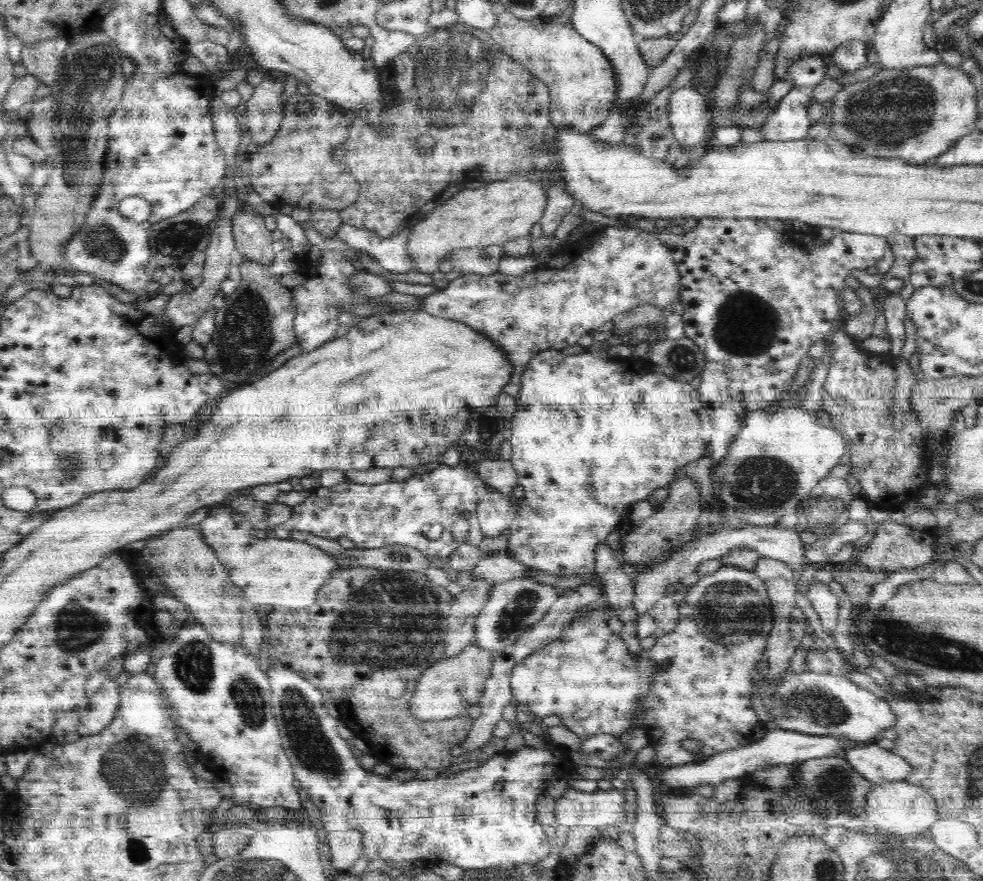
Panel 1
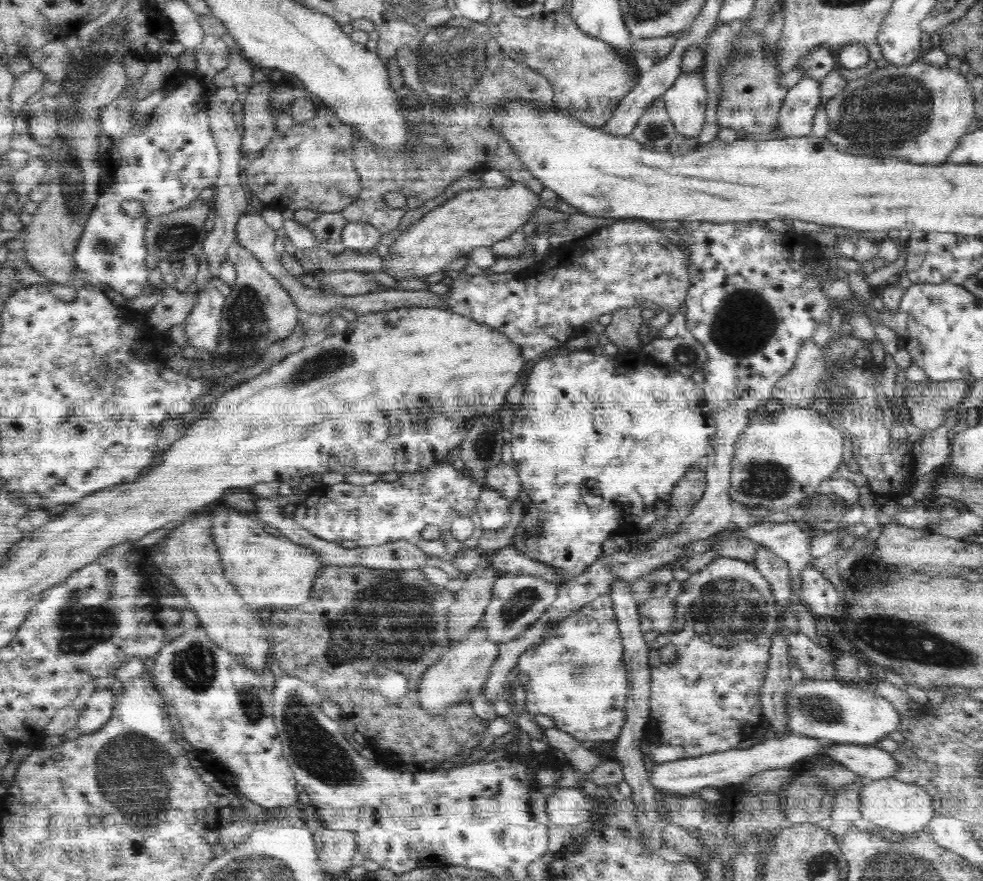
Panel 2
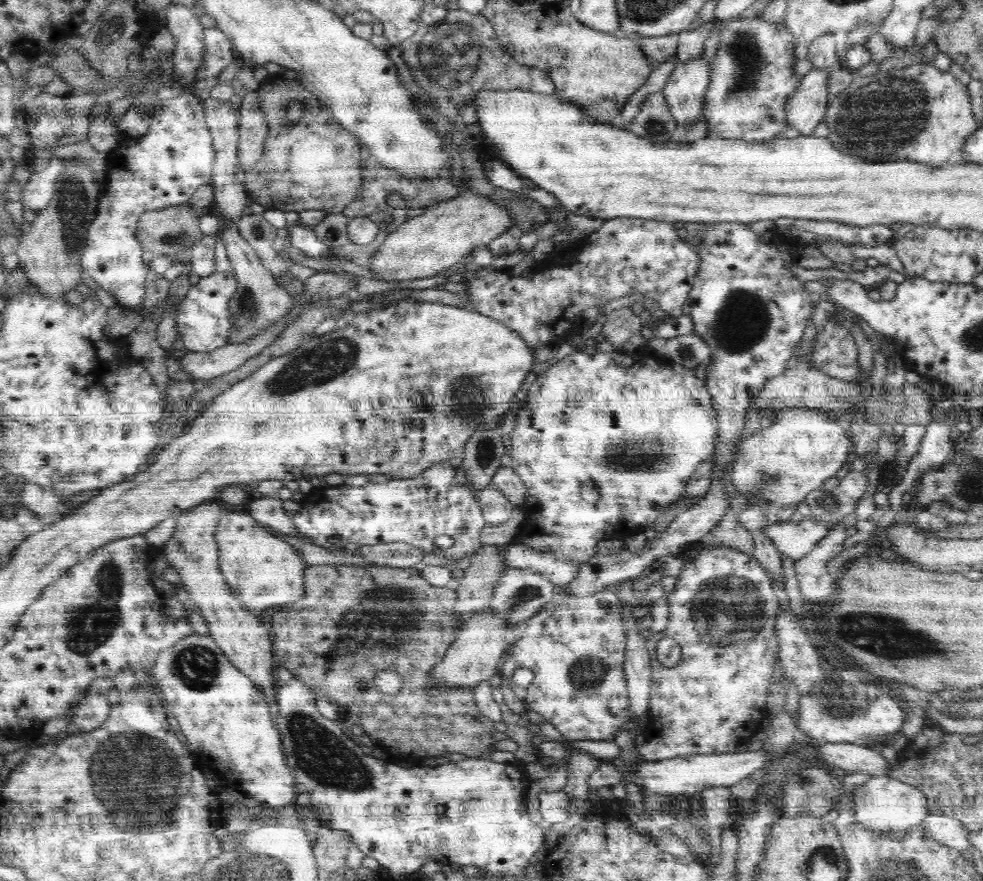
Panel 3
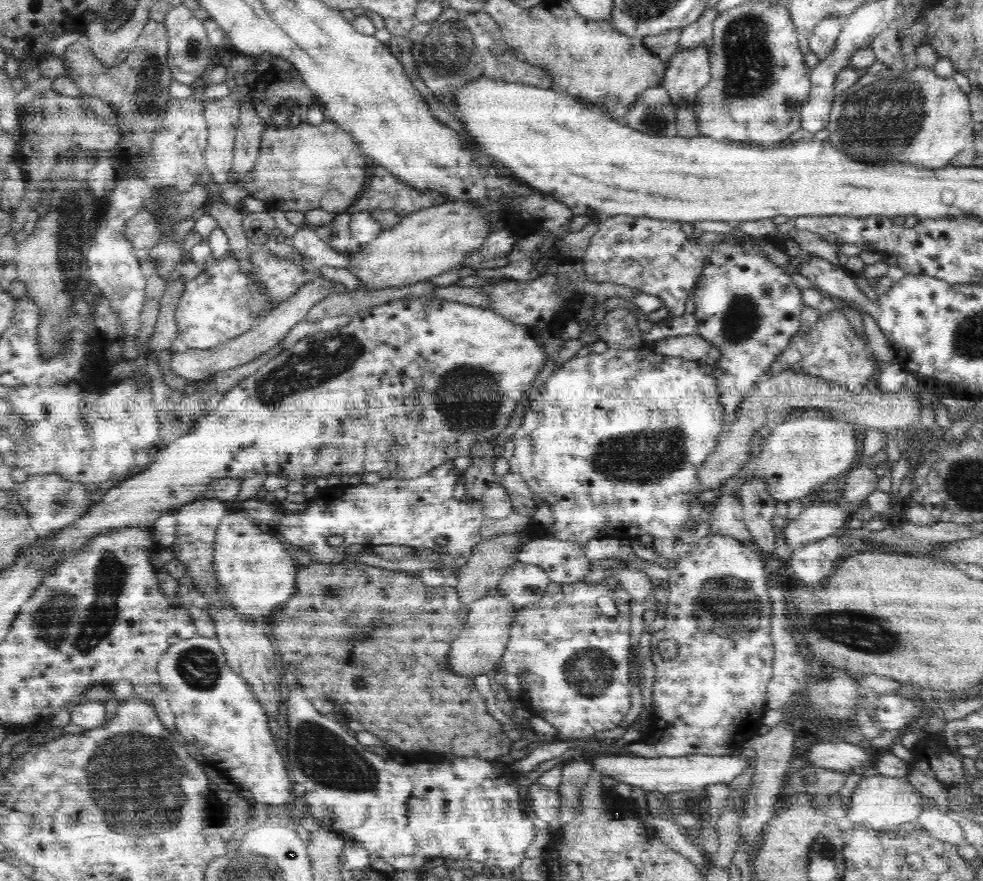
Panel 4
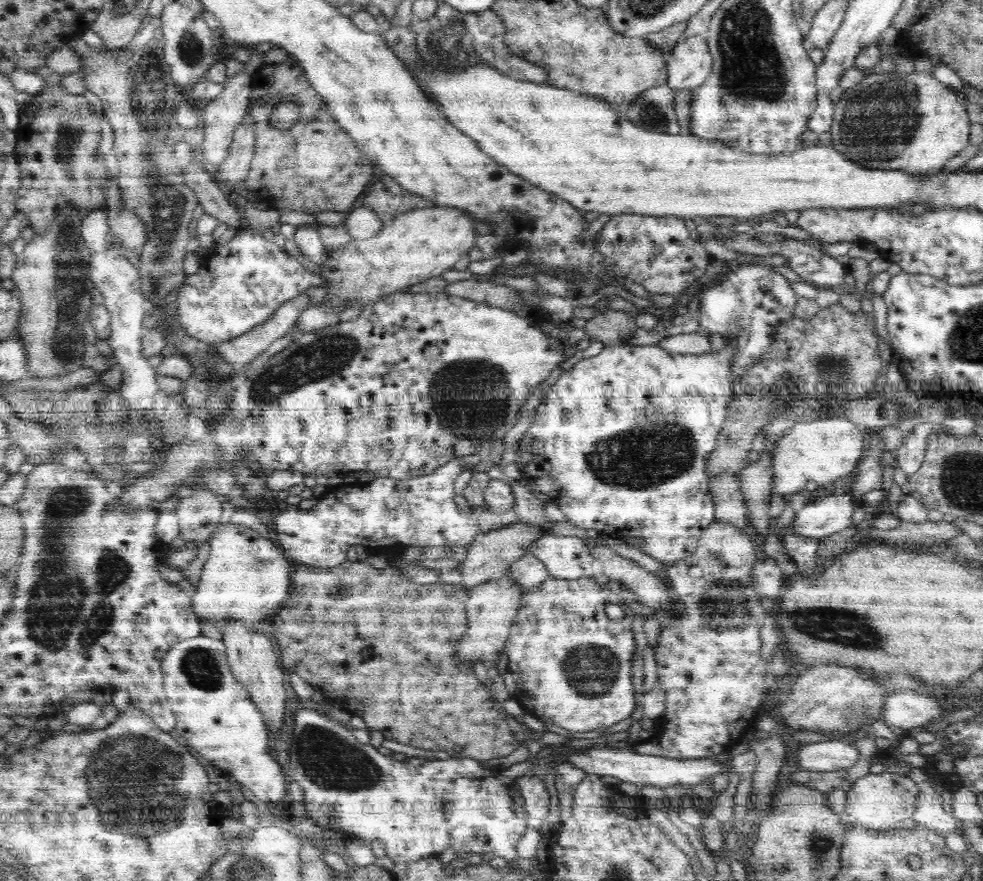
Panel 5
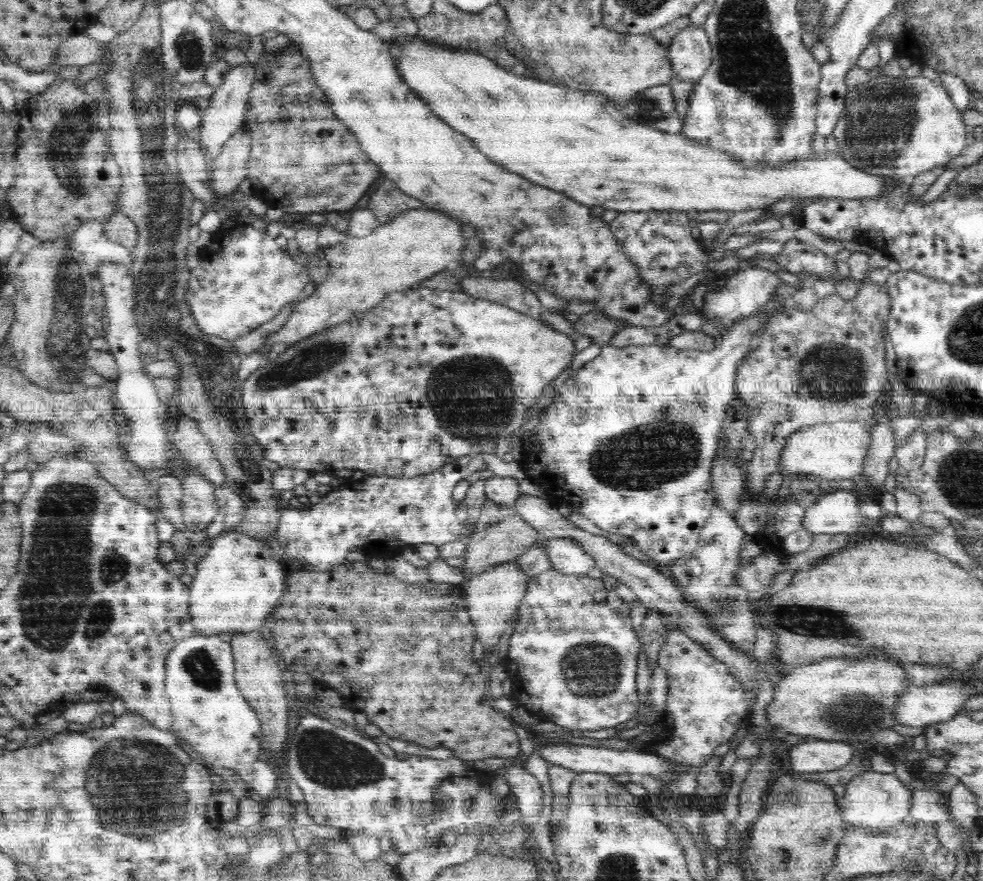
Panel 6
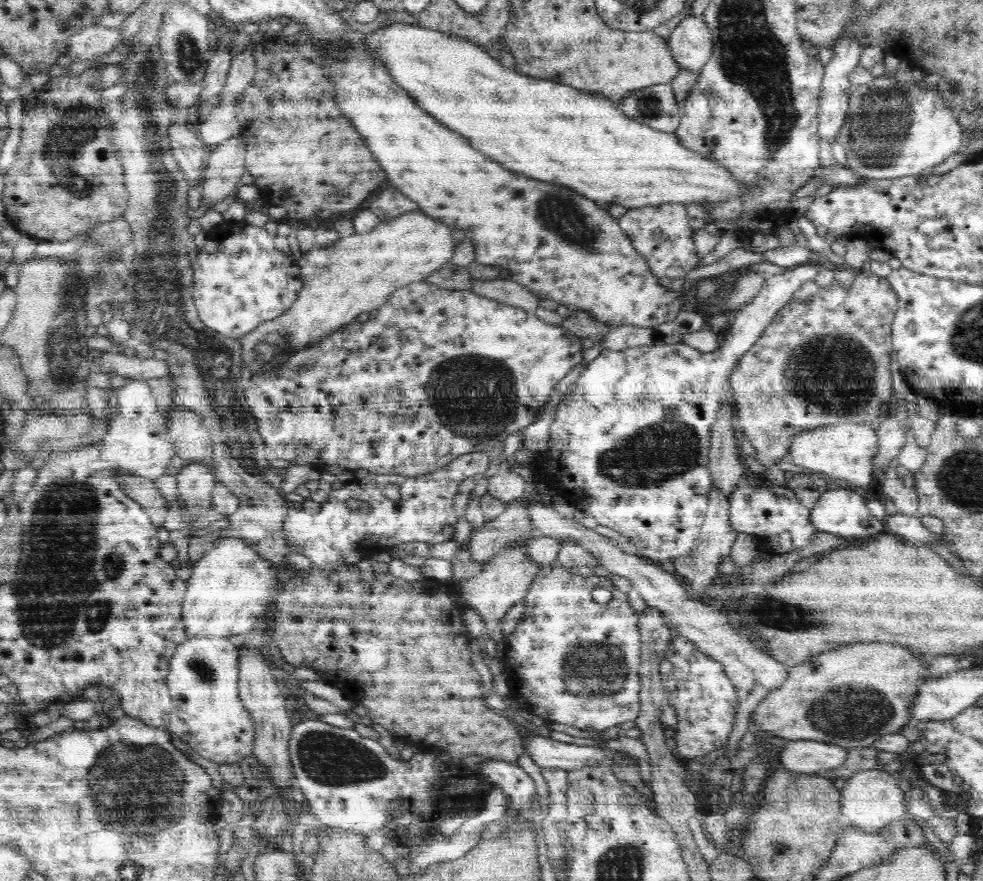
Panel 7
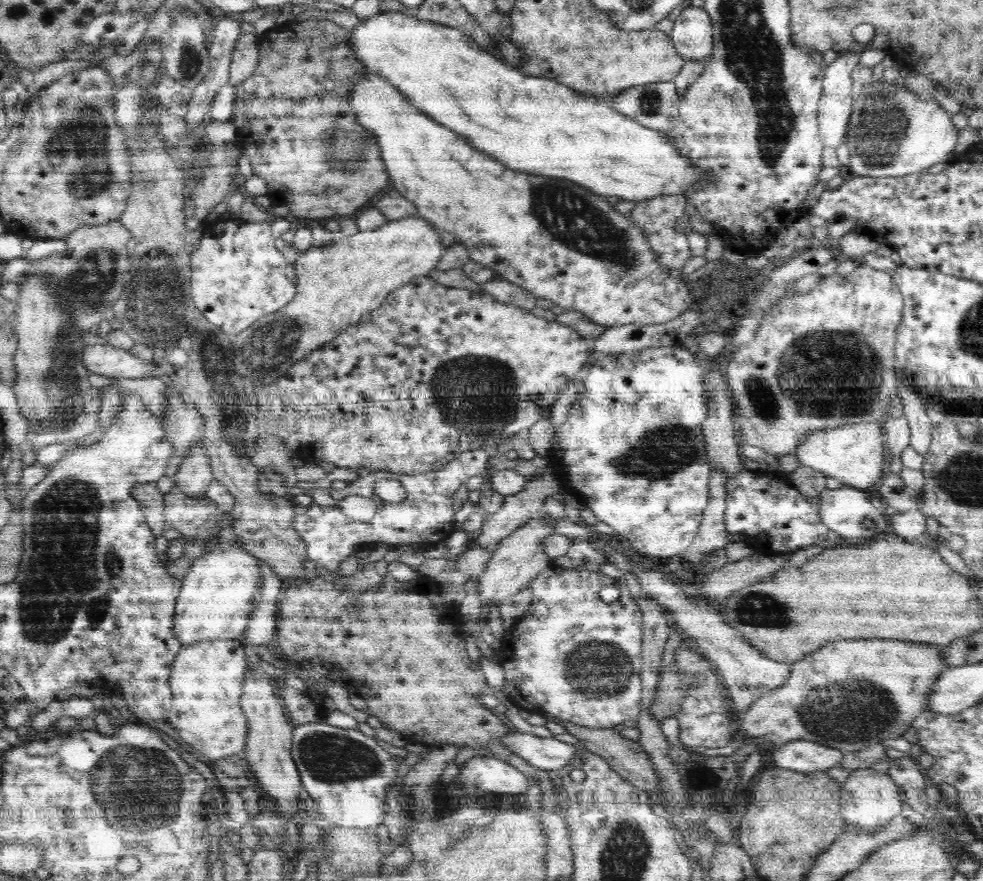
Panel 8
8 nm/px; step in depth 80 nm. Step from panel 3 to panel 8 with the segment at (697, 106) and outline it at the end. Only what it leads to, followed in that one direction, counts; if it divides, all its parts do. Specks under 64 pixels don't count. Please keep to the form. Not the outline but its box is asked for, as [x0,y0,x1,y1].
[668,6,713,62]

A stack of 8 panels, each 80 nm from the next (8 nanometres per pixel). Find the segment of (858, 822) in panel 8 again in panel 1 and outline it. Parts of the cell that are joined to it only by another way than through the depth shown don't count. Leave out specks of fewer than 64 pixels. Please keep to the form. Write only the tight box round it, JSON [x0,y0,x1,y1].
[866,780,938,836]

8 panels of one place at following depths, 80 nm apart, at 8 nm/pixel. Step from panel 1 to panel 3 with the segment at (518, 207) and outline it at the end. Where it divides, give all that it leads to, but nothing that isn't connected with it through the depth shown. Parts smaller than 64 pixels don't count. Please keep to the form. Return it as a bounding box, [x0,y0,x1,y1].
[368,189,516,282]

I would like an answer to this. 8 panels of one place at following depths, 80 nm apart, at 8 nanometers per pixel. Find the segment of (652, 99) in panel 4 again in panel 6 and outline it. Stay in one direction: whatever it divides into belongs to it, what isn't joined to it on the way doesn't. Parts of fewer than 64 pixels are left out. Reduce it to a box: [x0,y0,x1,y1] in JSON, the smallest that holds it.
[621,84,683,135]

